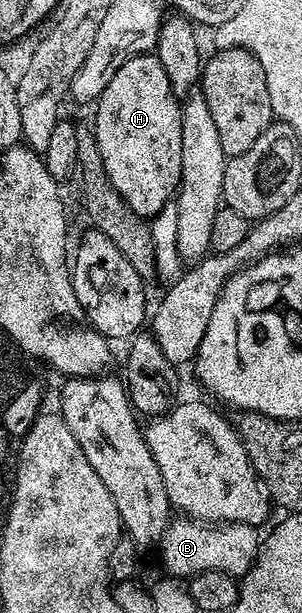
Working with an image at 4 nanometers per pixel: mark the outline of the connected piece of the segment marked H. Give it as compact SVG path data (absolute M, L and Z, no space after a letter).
M157 55L128 58L128 62L112 74L112 82L108 82L104 94L96 101L97 108L98 113L92 116L96 142L112 186L137 216L157 216L161 208L175 199L178 183L182 181L182 105Z

